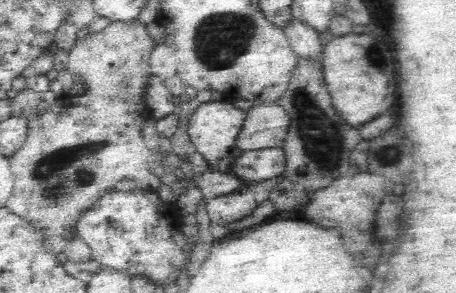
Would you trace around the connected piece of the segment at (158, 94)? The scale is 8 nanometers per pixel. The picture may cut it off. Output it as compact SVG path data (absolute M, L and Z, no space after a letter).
M152 78L148 82L148 94L144 95L144 100L150 110L151 123L172 116L172 114L183 112L183 108L187 106L187 104L178 102L158 78Z

